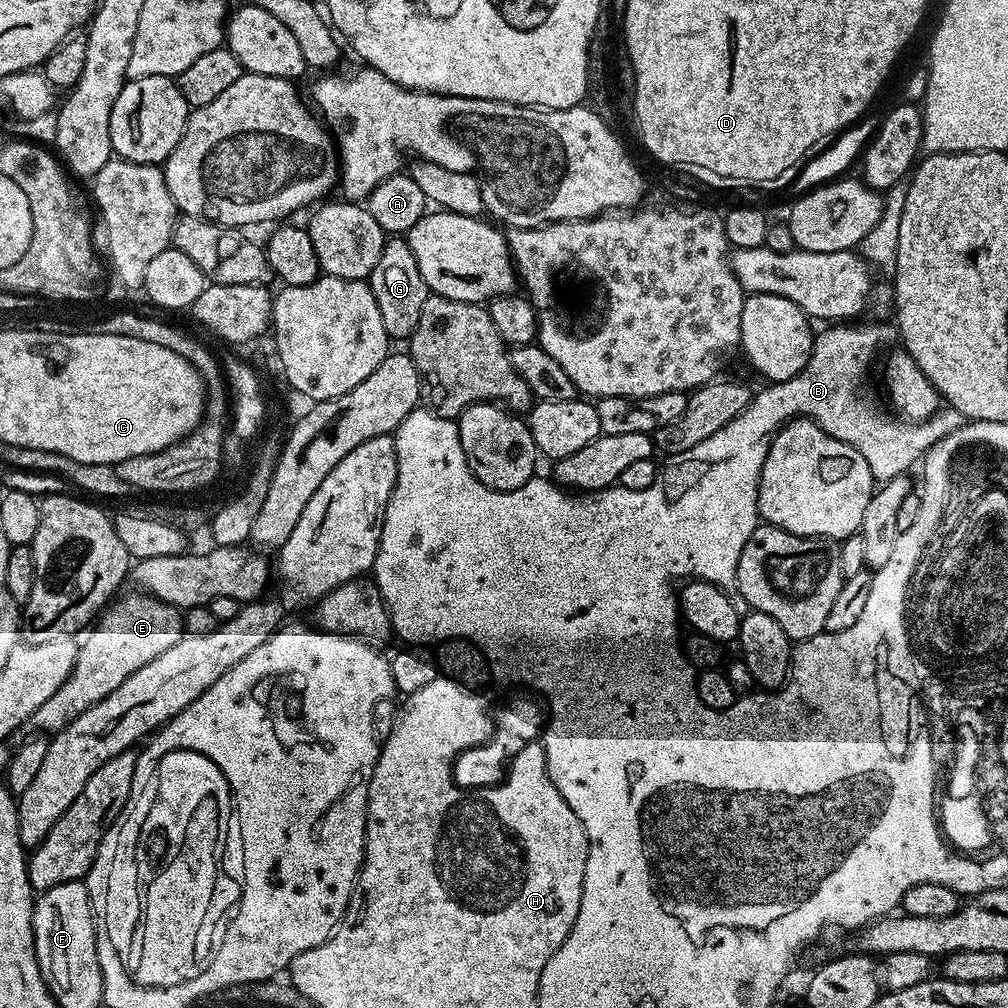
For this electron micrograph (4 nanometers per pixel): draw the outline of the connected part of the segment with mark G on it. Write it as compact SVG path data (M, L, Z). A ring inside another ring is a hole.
M385 239L382 258L378 258L378 266L374 266L372 275L368 277L366 283L374 294L374 302L378 302L378 314L382 314L382 326L389 341L407 341L418 326L418 314L422 314L422 302L426 302L430 294L418 270L418 262L414 262L414 254L407 239Z

